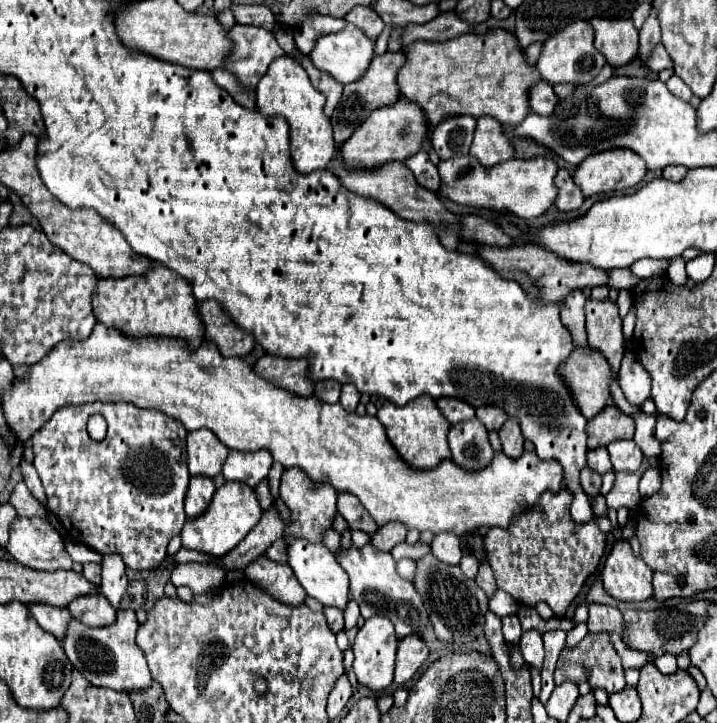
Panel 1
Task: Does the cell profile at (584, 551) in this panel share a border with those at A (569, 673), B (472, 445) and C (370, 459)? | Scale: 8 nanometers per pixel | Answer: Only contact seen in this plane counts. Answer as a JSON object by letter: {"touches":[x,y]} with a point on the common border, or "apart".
{"A":"apart","B":"apart","C":{"touches":[528,508]}}

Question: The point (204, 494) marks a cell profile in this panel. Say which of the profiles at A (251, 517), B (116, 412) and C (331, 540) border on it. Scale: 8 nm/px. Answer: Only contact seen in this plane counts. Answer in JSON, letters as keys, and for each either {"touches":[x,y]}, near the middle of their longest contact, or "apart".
{"A":{"touches":[206,507]},"B":{"touches":[184,498]},"C":"apart"}

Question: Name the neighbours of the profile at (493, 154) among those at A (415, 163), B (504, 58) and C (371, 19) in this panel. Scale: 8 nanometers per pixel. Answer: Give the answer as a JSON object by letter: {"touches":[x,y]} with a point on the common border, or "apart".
{"A":"apart","B":{"touches":[490,117]},"C":"apart"}

